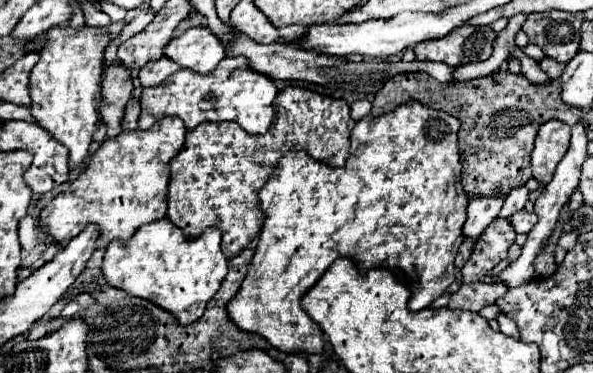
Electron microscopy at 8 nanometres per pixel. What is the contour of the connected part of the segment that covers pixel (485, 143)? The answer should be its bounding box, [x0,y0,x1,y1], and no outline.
[372,71,568,199]

